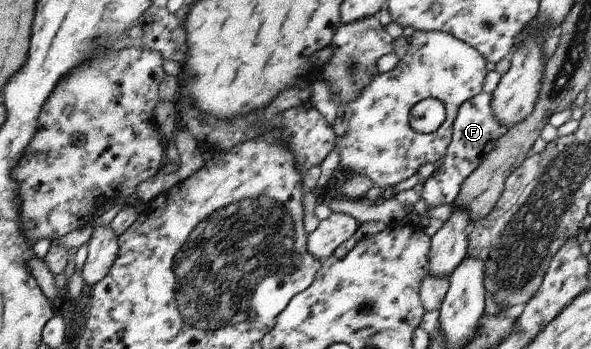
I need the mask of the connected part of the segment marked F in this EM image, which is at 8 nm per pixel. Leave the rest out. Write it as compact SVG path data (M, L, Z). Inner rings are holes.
M486 92L475 94L470 100L464 101L458 109L453 122L452 138L447 151L441 158L439 167L423 182L421 197L431 208L453 204L460 192L462 183L471 175L486 155L494 148L498 137L503 135L503 127L492 115L490 101L492 95Z

